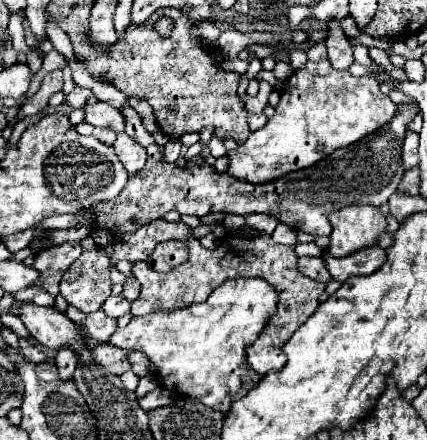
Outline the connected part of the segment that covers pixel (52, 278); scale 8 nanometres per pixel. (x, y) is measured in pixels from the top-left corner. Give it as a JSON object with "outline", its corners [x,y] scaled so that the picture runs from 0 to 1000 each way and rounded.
{"outline":[[[145,552],[89,575],[75,602],[84,616],[94,616],[94,643],[84,643],[84,652],[98,652],[103,661],[136,661],[150,616],[178,593],[187,575],[187,552]]]}

